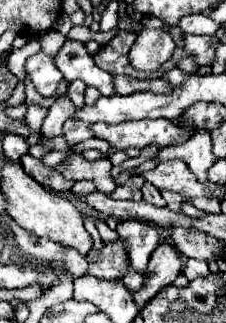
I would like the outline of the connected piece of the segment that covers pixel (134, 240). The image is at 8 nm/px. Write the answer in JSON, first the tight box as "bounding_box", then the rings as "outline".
{"bounding_box":[117,220,159,274],"outline":[[[125,220],[125,222],[119,222],[117,232],[129,244],[131,266],[139,274],[143,274],[151,252],[159,246],[159,232],[155,224],[145,222],[145,220]]]}

